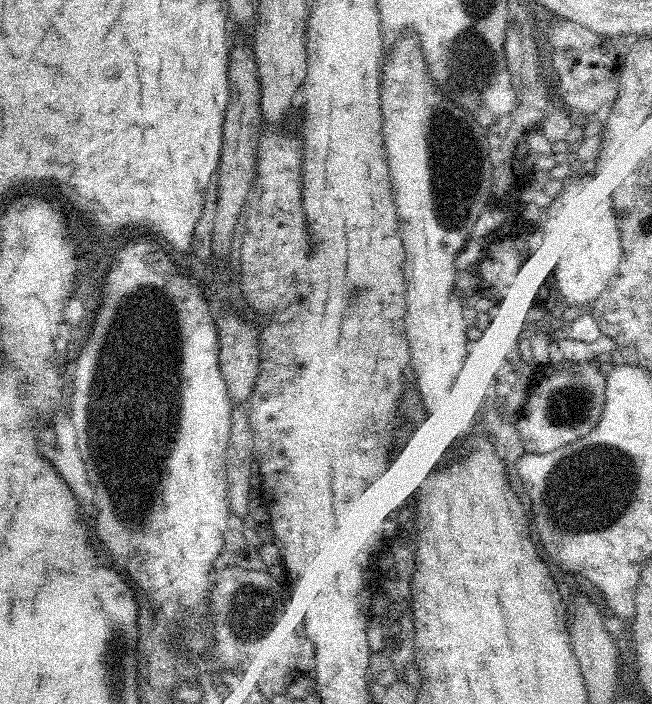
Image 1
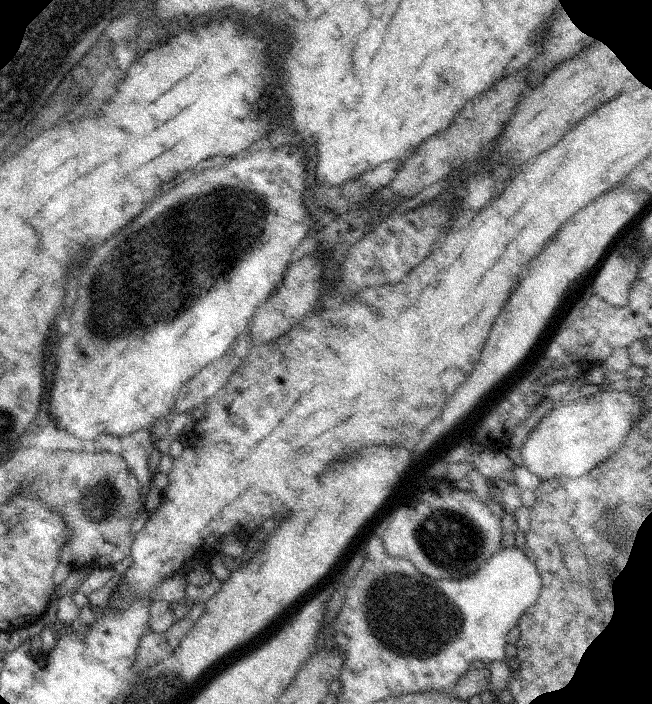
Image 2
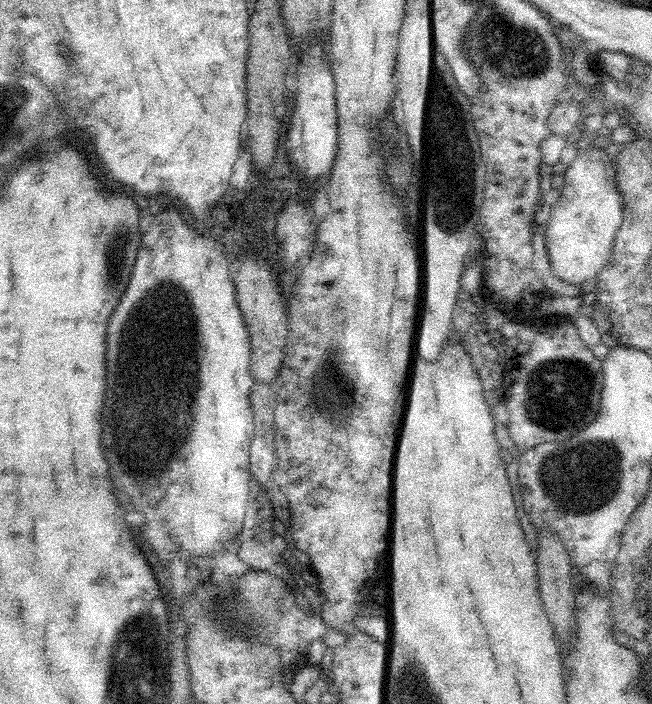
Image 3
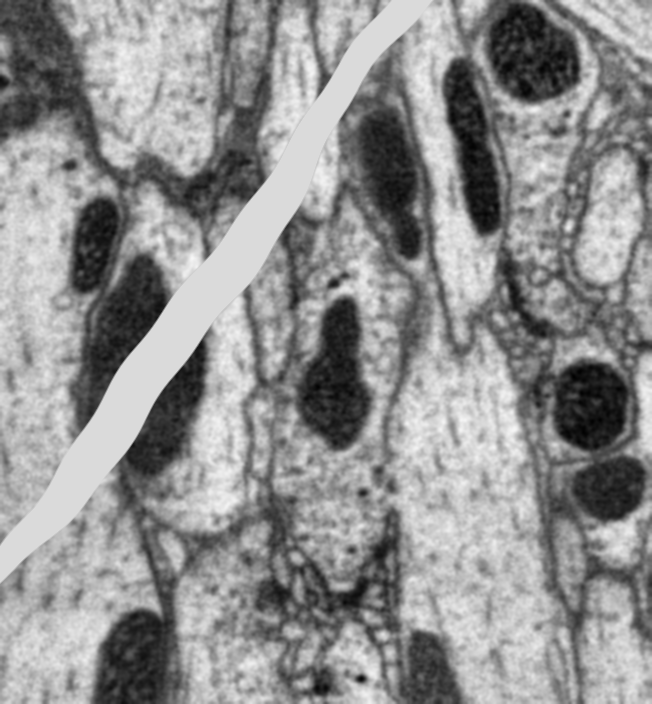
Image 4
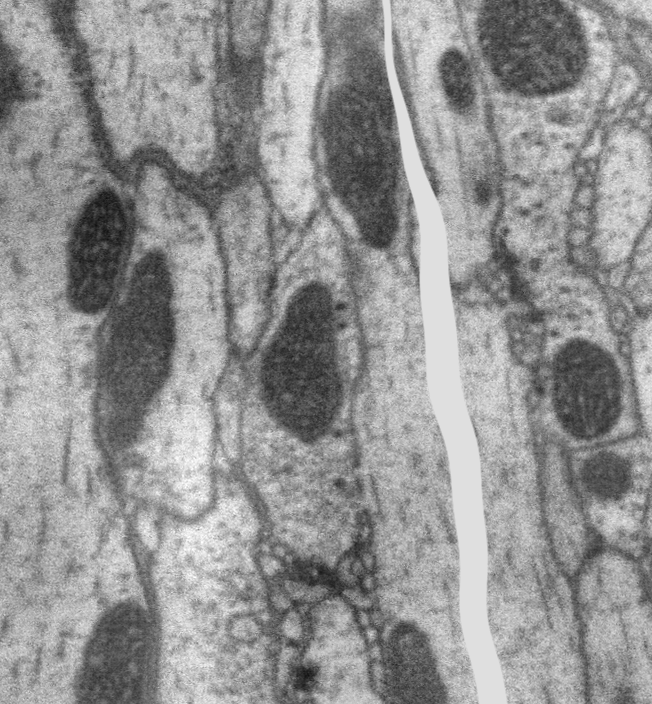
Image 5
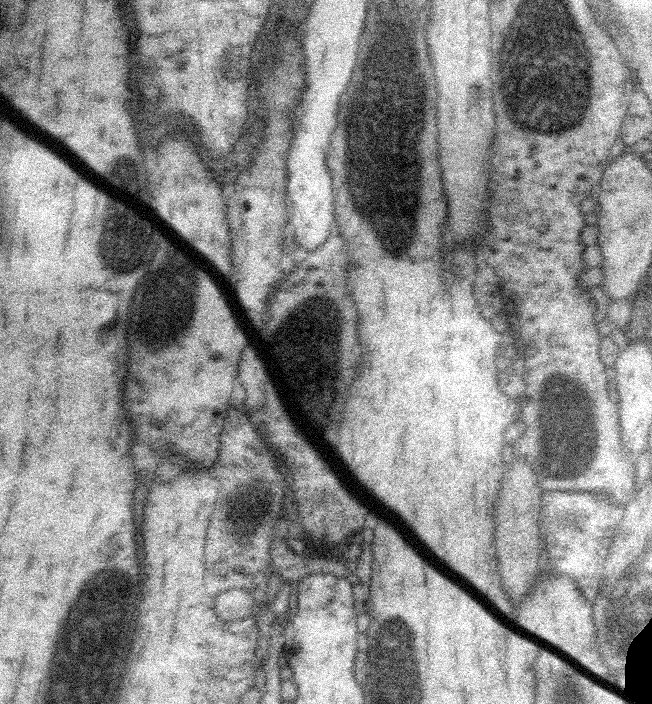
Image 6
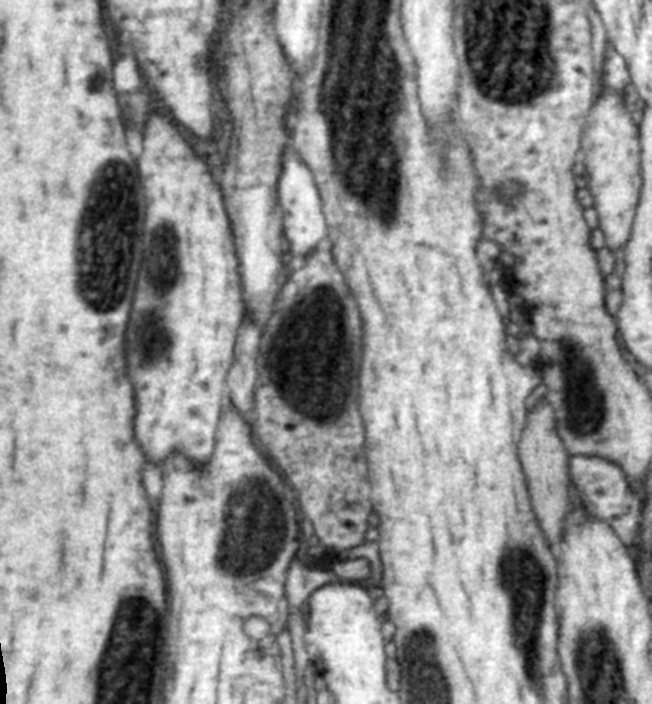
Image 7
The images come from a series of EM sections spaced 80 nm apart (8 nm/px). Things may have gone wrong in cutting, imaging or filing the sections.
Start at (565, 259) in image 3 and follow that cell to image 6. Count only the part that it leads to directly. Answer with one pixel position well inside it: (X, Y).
(630, 226)

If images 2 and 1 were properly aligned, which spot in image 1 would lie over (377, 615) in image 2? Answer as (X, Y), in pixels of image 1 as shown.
(575, 511)

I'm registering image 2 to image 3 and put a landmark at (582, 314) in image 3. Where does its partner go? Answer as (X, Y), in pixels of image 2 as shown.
(523, 496)

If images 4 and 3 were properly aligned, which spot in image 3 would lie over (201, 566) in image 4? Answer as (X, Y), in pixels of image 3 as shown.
(203, 560)

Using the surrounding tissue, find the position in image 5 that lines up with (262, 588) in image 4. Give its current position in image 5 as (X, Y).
(241, 584)

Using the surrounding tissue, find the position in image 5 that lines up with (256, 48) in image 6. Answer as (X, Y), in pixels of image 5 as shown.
(213, 53)

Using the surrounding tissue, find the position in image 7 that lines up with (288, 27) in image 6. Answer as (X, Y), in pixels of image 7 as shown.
(253, 27)

